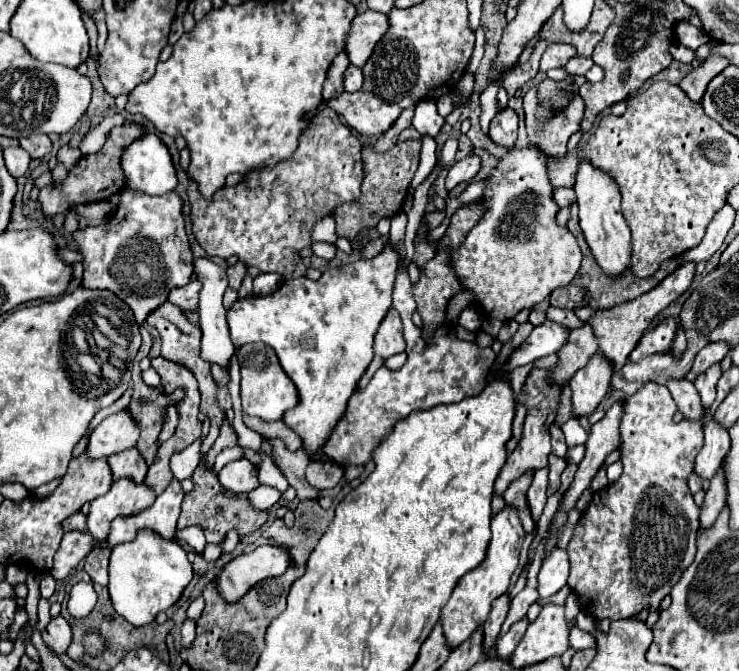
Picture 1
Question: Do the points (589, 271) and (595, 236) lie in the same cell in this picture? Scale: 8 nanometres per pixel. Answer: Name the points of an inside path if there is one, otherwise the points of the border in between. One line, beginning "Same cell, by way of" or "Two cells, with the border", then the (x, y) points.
Two cells, with the border (577, 202), (579, 206), (580, 228), (584, 233), (594, 258), (596, 258), (596, 262), (602, 267), (602, 270), (610, 276), (617, 276), (631, 267)

